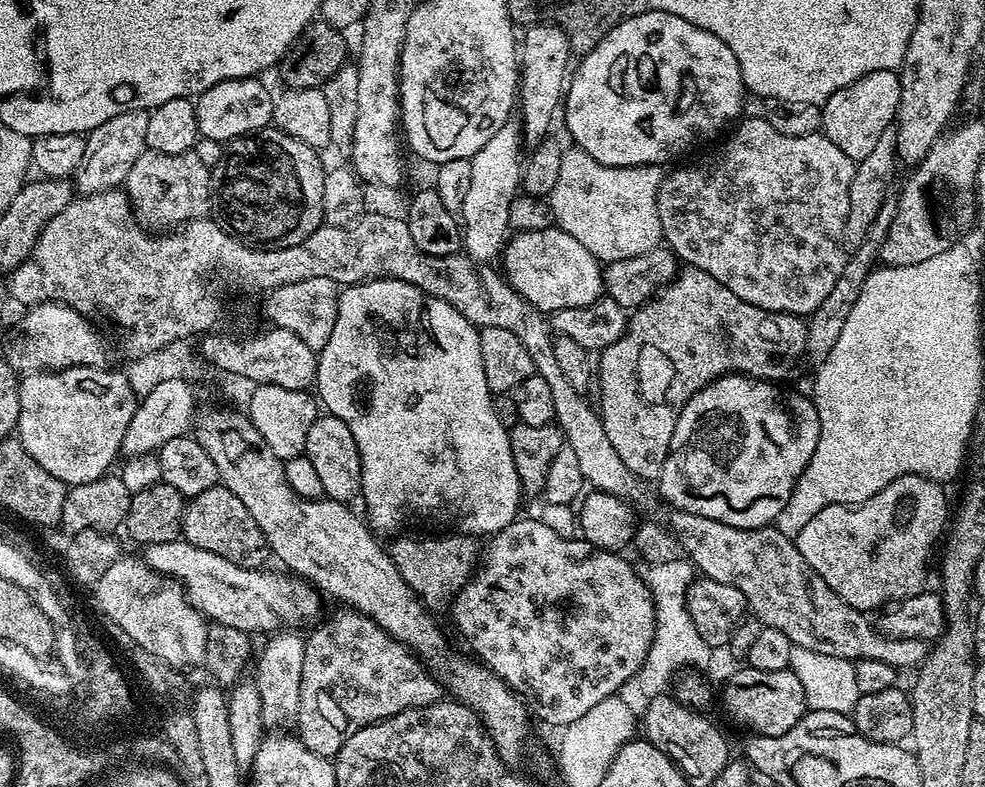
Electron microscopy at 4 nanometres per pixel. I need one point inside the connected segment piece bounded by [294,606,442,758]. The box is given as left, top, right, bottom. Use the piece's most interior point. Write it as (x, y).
(354, 673)

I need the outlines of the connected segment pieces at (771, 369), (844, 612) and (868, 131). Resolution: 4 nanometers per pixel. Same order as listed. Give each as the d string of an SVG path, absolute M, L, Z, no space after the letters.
M691 266L685 267L675 280L671 280L647 304L643 304L641 308L635 309L628 316L628 327L622 336L609 348L599 353L598 384L600 380L600 404L598 403L598 411L600 413L600 421L606 426L606 438L610 438L610 442L614 445L614 450L618 450L618 458L622 458L622 462L626 462L626 466L635 476L640 477L645 482L659 481L662 462L666 462L666 454L670 450L670 438L674 438L674 426L678 422L680 411L684 409L686 401L694 398L694 394L698 394L698 390L702 390L707 384L717 380L719 376L730 376L733 374L752 376L755 380L784 382L787 376L795 374L796 367L800 364L800 359L802 361L805 359L807 351L808 326L805 317L791 316L785 312L762 310L758 306L738 298L738 294L734 294L734 290L726 290L726 286L722 286L722 282L718 282L718 278L710 278L710 274L706 274L706 270L698 270Z
M679 510L669 511L667 527L676 536L681 549L690 557L695 571L700 576L709 576L716 582L726 582L742 590L751 615L761 620L764 626L786 634L795 647L814 650L818 654L830 654L834 658L846 658L853 662L875 658L897 670L915 669L928 655L930 648L925 641L914 638L890 638L867 620L861 609L850 606L830 588L799 553L795 540L786 538L774 526L766 528L735 528L726 522L714 522L714 518L702 518L702 514L690 514Z
M874 70L874 74L866 74L858 78L858 82L850 82L842 90L830 94L830 98L822 106L824 123L822 135L830 138L846 158L859 162L866 154L874 151L878 138L893 127L896 111L900 108L902 86L896 72L890 70Z

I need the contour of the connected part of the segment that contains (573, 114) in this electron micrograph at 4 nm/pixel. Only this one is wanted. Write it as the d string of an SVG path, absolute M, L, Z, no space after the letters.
M646 12L638 14L634 18L626 18L621 24L614 26L614 30L610 30L610 34L606 34L606 38L602 38L602 42L598 42L598 46L594 46L594 50L586 53L579 63L577 68L575 65L570 76L570 83L566 88L566 99L562 104L562 120L564 116L564 124L568 127L573 142L576 143L573 145L579 151L590 154L590 158L594 158L594 162L607 168L664 166L667 160L672 160L679 152L687 150L688 143L695 138L696 132L700 136L712 136L715 132L722 131L724 127L727 129L733 122L741 119L746 89L738 66L738 58L734 58L730 46L726 46L726 42L722 42L722 38L714 38L714 34L686 22L686 18L678 18L678 14Z

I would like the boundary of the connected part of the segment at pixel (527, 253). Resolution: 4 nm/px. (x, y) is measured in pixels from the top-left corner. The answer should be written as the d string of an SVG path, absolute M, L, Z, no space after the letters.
M558 227L533 232L516 232L505 243L502 275L508 285L539 312L556 313L563 308L590 306L605 295L601 261L574 238Z

